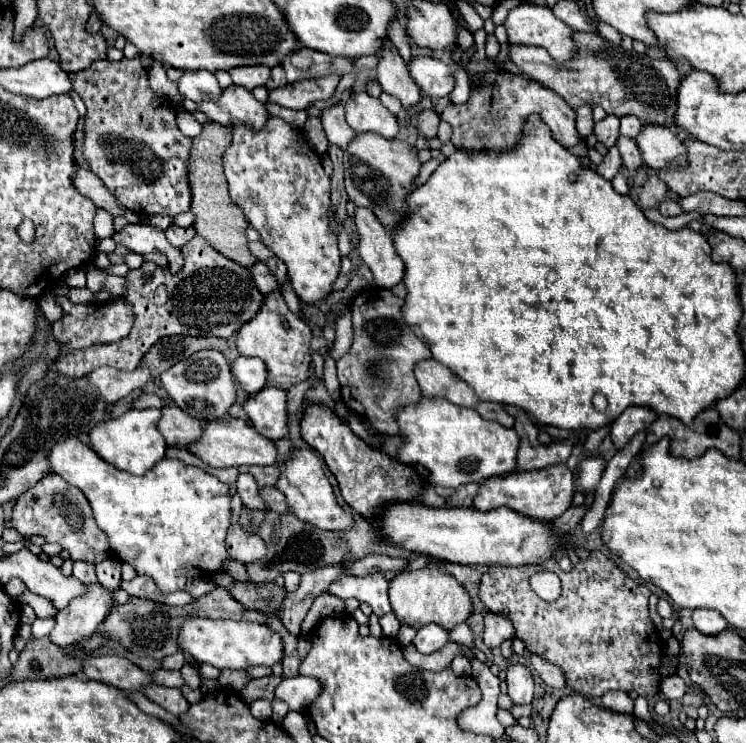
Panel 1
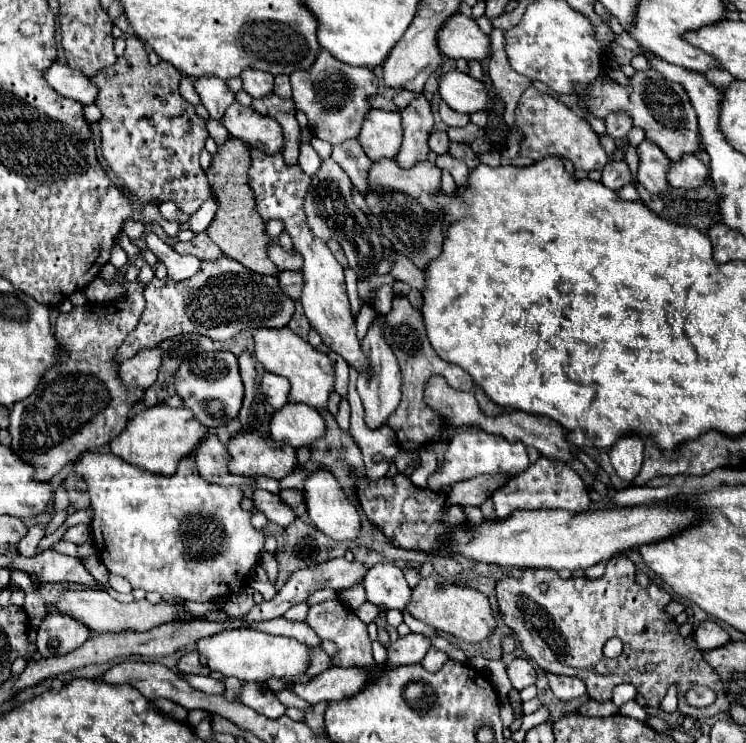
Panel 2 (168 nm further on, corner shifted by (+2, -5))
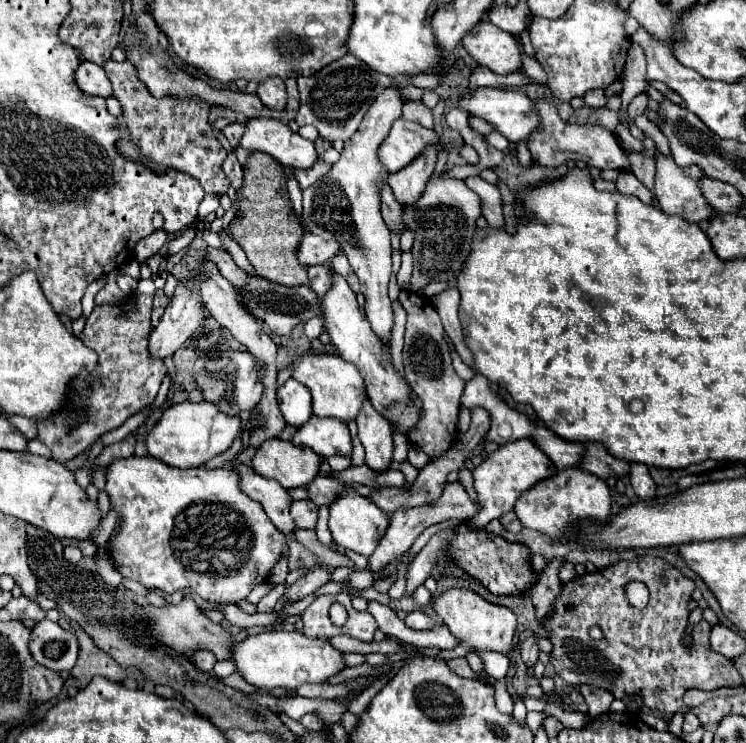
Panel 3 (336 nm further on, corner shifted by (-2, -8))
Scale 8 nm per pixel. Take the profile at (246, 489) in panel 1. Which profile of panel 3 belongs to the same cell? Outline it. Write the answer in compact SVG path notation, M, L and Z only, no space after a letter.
M295 500L291 502L291 518L297 528L315 528L317 506L311 500Z

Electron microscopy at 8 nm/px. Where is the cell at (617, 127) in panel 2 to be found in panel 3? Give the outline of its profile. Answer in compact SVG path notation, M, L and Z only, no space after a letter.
M639 94L639 96L635 96L635 98L631 100L631 104L627 106L627 120L633 122L635 116L643 114L645 110L647 110L647 94Z

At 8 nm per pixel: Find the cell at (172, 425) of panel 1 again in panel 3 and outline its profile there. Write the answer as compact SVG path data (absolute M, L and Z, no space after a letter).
M235 464L233 470L239 474L239 488L245 490L247 496L251 496L253 500L261 502L267 516L271 518L271 522L283 532L289 534L293 532L295 524L289 516L289 504L291 498L287 494L287 490L275 482L275 480L267 480L259 474L255 474L249 466L245 464Z

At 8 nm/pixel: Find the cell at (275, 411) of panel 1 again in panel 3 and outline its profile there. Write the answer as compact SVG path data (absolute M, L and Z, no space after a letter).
M313 416L311 422L297 428L291 442L295 446L307 446L323 458L329 458L333 454L351 454L353 450L349 428L337 418Z

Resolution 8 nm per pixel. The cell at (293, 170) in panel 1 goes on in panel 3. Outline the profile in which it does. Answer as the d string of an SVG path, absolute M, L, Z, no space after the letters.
M335 270L331 272L331 288L321 298L321 314L323 314L323 326L331 338L331 344L337 348L337 354L359 368L359 374L367 386L367 396L373 402L373 406L381 414L385 414L391 420L391 424L399 424L401 432L407 434L409 428L415 426L421 414L419 410L407 406L407 394L411 392L411 386L395 374L389 348L373 334L363 308L357 304L355 292L349 288L347 280Z

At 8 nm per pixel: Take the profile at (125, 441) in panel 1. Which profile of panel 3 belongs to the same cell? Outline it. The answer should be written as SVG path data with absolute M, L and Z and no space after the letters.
M181 402L169 406L159 422L151 428L145 438L149 456L175 468L197 468L213 456L225 452L241 430L239 416L227 416L219 412L211 402Z

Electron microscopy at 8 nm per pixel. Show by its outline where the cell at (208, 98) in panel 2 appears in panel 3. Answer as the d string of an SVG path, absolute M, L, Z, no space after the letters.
M237 122L235 124L227 124L221 132L231 142L233 148L239 148L239 138L243 136L243 126L241 124L237 124Z

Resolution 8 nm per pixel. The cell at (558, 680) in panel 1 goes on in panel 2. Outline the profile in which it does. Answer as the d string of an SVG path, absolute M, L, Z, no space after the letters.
M547 673L547 677L549 677L549 687L551 687L553 695L559 697L559 699L563 699L563 701L587 695L587 687L579 679L575 679L575 677L551 675L551 673Z

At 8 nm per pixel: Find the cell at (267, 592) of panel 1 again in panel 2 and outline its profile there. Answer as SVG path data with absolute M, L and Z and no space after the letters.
M321 647L313 649L313 651L311 651L311 667L307 669L307 675L315 677L315 675L323 673L323 671L325 671L325 669L329 669L329 667L333 667L331 657L329 657Z

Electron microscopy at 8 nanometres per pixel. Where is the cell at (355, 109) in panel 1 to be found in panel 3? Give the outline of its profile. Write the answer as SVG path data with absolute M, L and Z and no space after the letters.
M397 118L389 130L389 138L385 138L379 146L379 162L389 172L397 172L407 166L417 154L421 154L429 142L435 142L439 146L439 136L433 130L423 128L417 122Z

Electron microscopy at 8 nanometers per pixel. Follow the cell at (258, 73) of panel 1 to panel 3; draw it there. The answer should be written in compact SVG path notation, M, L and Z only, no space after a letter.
M267 78L267 82L259 82L257 96L261 98L261 102L267 108L281 110L281 108L285 108L285 102L287 102L285 84L281 78Z

